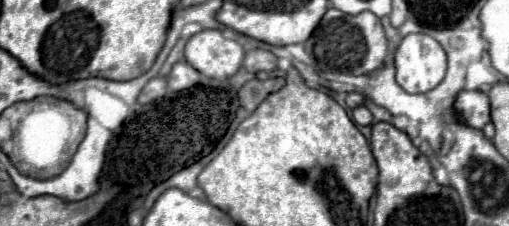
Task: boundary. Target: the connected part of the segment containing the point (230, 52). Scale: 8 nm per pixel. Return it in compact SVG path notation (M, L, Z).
M202 30L198 34L194 34L188 42L186 42L186 60L204 76L208 78L230 78L238 72L238 68L242 66L244 60L244 48L236 42L236 40L228 40L222 36L220 30Z

